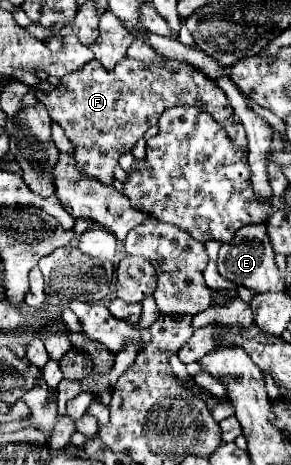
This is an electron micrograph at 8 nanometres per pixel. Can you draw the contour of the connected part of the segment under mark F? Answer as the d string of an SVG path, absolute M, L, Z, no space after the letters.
M124 57L112 71L106 71L96 59L80 71L74 71L60 79L60 85L50 91L38 91L36 97L44 103L50 119L58 123L66 137L74 143L74 159L78 171L94 177L102 185L112 185L114 165L118 157L134 147L136 139L142 139L150 125L158 123L158 117L176 105L198 107L210 113L230 135L230 139L248 149L244 127L232 121L232 111L226 95L204 73L188 63L178 63L160 57L158 63L146 65L142 61Z

